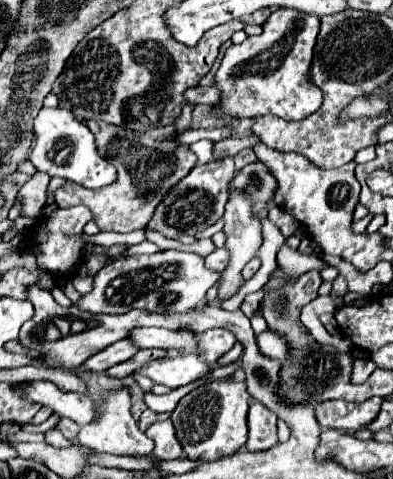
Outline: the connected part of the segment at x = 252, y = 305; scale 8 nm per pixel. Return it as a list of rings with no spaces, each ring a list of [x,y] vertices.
[[[262,290],[248,294],[248,296],[244,298],[244,302],[240,304],[242,312],[244,312],[248,318],[256,316],[256,314],[258,314],[258,308],[260,308],[260,302],[262,302],[262,298],[264,298],[264,292],[262,292]]]

